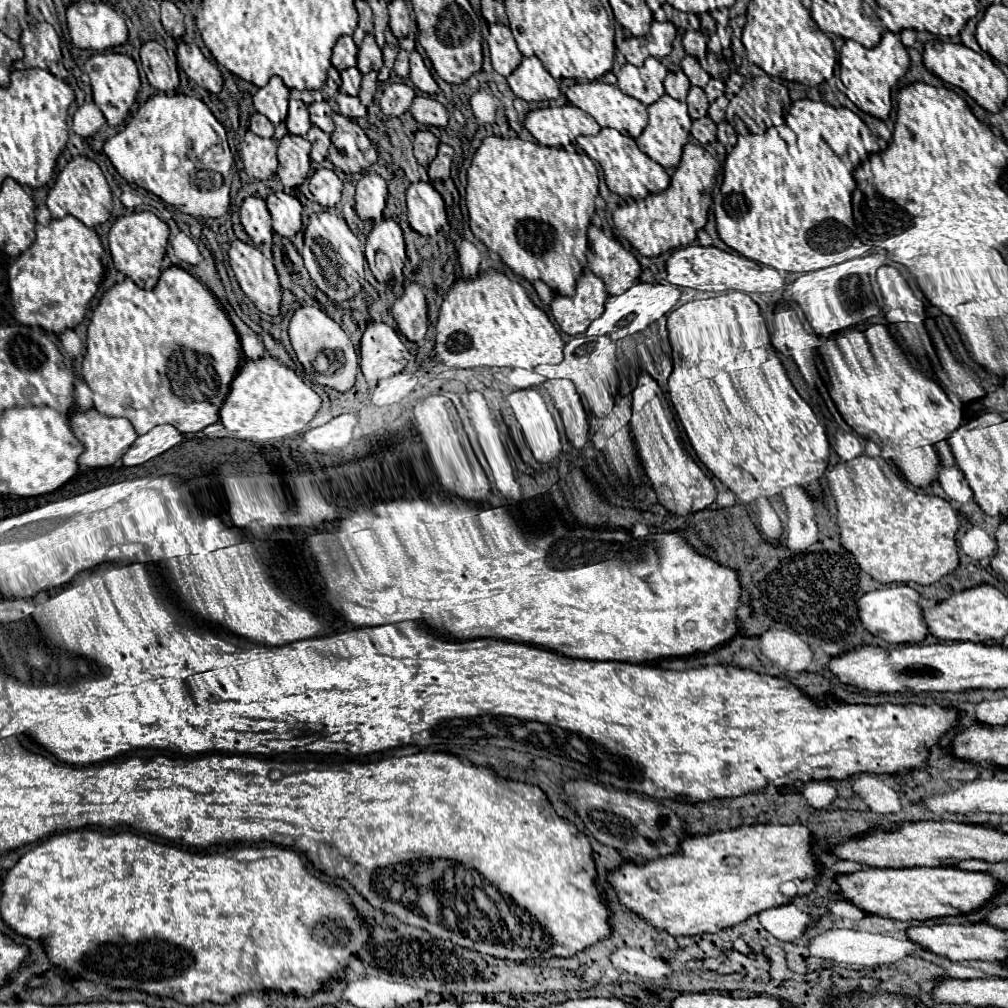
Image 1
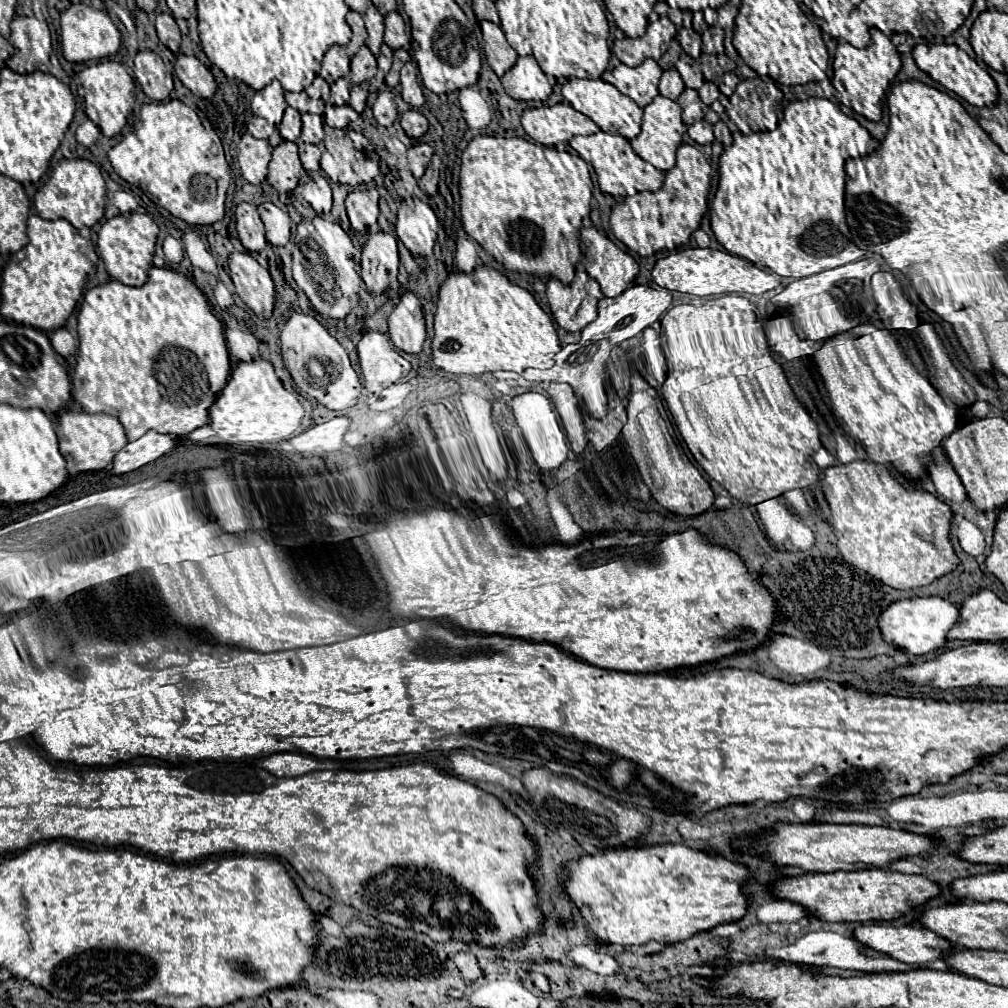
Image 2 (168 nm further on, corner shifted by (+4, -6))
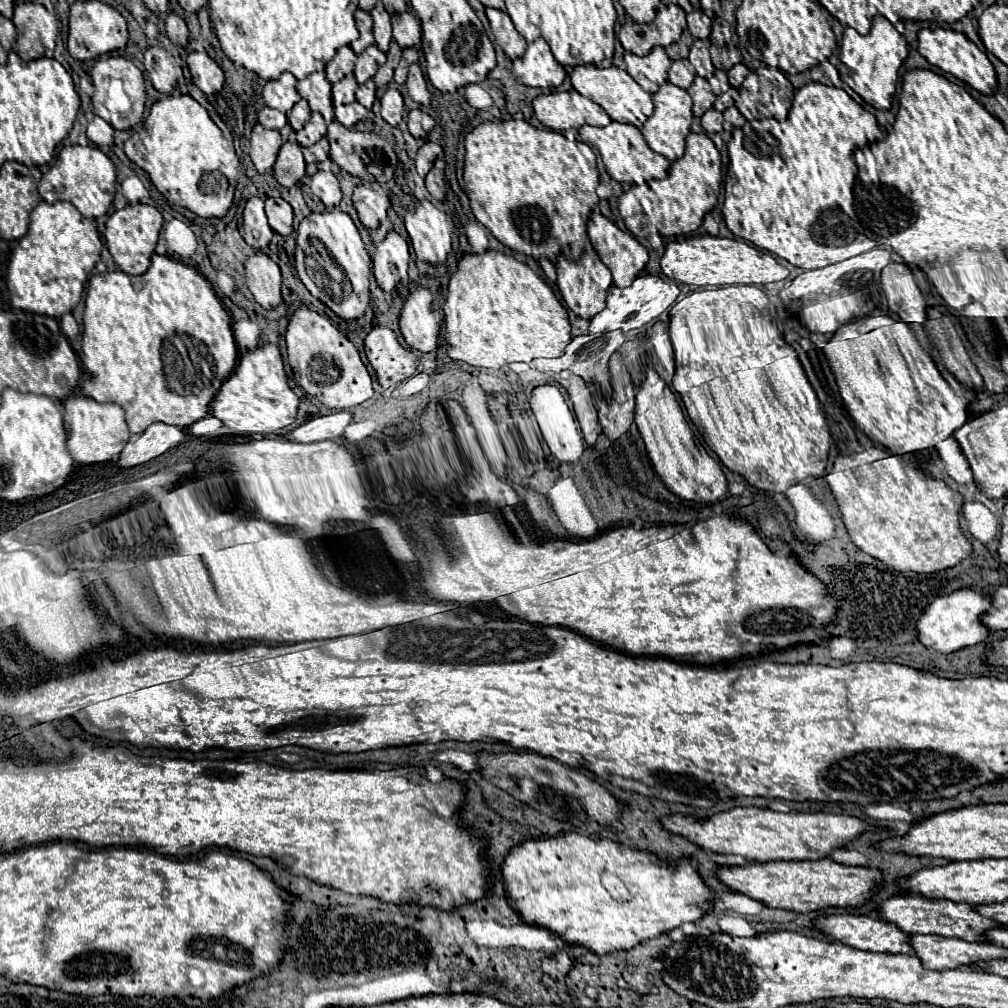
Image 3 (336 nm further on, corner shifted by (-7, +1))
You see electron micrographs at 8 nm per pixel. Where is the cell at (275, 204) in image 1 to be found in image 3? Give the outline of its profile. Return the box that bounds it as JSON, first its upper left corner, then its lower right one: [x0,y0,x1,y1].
[266,196,294,236]

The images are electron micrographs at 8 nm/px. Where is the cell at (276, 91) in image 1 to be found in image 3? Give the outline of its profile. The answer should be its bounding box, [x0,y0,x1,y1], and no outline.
[262,72,300,112]

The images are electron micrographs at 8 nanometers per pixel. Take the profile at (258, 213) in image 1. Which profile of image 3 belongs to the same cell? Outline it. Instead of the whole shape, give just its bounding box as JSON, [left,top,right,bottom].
[242,198,274,250]

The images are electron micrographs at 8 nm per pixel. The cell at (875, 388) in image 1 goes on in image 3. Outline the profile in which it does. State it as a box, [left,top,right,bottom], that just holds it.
[823,316,966,454]

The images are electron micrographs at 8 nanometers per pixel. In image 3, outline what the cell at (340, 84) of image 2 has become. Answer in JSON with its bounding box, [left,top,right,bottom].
[332,76,358,104]

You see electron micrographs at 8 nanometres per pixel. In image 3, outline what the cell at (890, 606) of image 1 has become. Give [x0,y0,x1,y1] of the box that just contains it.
[918,590,992,652]

